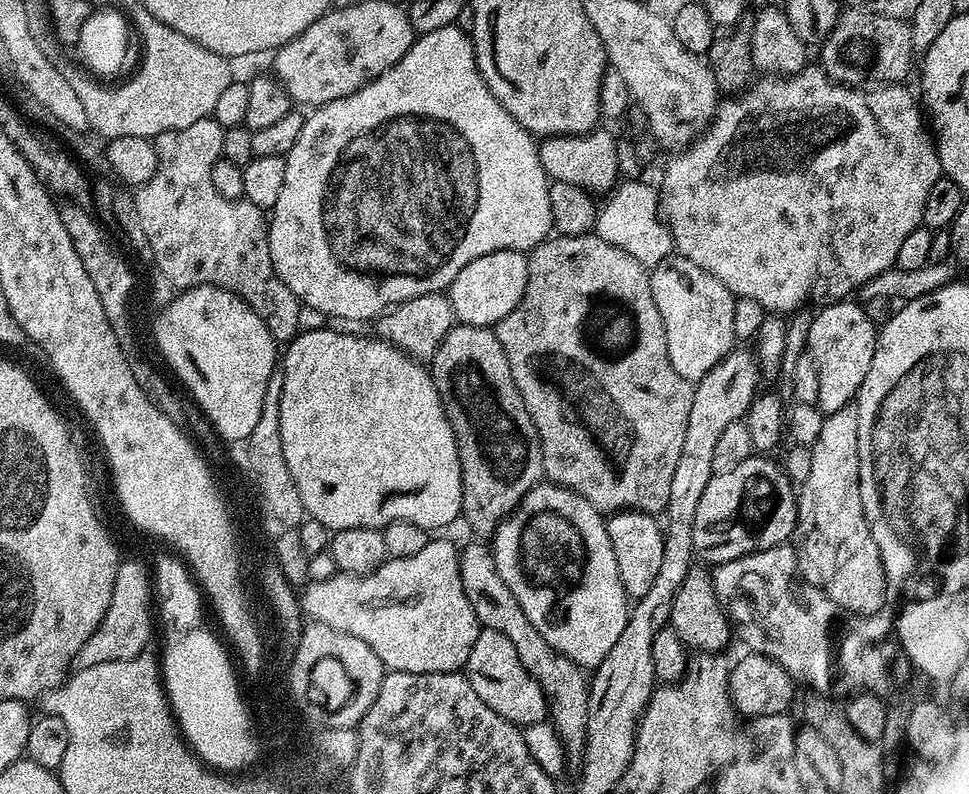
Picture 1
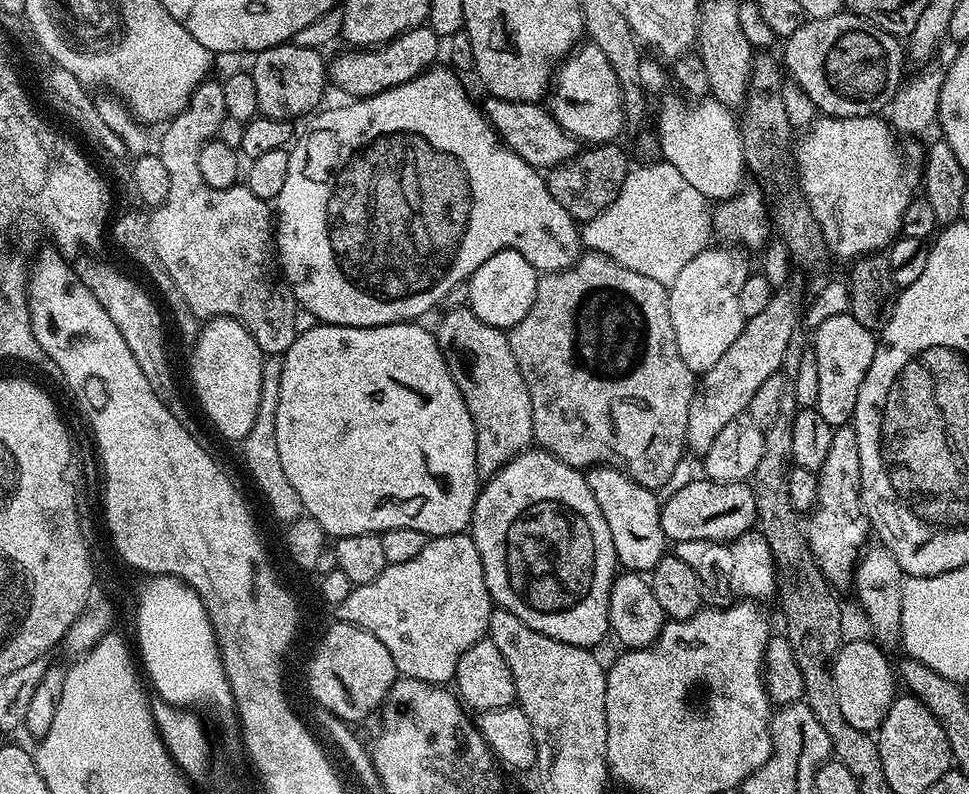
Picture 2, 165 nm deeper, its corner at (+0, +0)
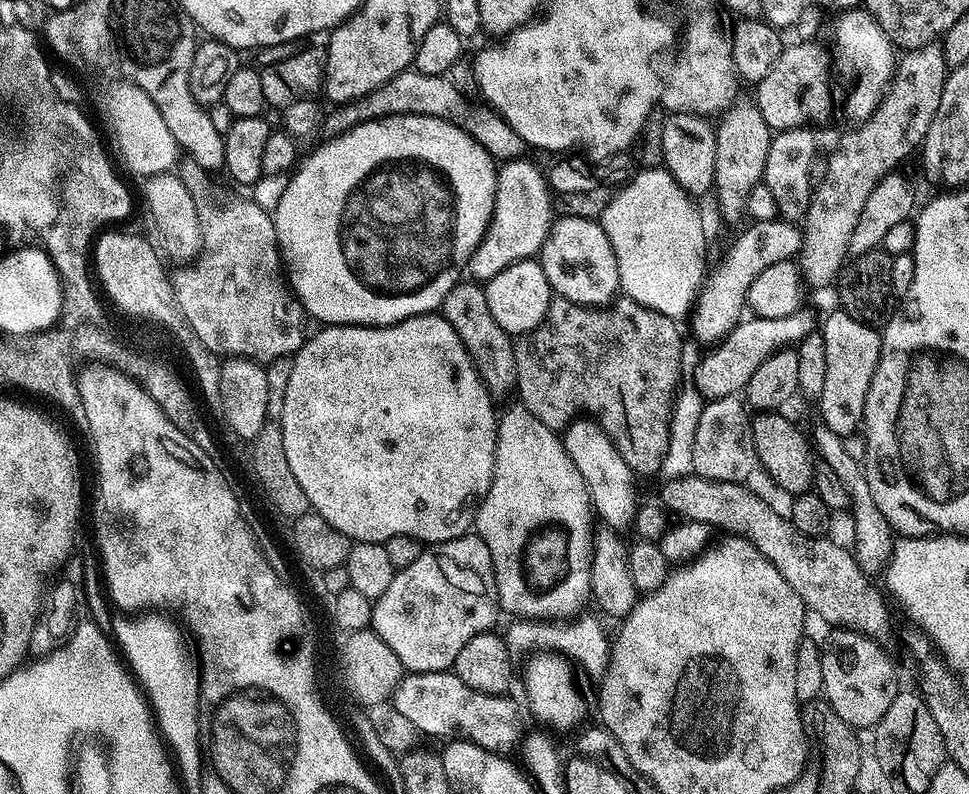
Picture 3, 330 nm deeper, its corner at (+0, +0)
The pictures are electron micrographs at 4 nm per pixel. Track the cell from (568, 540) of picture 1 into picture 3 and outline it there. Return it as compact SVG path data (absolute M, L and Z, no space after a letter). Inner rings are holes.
M516 402L513 408L508 408L499 413L496 426L496 457L494 458L494 470L492 471L492 481L490 490L480 503L480 509L476 512L474 521L474 532L486 542L486 550L490 550L492 555L492 565L494 566L494 578L496 579L496 599L499 607L504 608L512 616L521 616L524 622L564 622L569 618L576 618L580 612L592 600L592 541L594 539L594 509L592 499L588 496L588 487L578 474L578 466L570 462L570 454L566 454L563 439L553 432L550 426L538 422L530 410L526 410L524 405Z

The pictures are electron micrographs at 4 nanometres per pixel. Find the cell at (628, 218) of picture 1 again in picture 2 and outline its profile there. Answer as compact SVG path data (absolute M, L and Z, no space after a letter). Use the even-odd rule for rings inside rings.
M669 163L633 167L622 190L602 212L581 225L581 245L600 252L643 277L670 286L690 259L704 251L712 236L708 202Z

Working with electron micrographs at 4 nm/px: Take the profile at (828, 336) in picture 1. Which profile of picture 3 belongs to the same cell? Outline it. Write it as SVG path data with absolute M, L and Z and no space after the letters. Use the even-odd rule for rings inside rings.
M835 310L823 317L822 331L826 342L826 383L818 401L819 423L825 424L834 434L846 437L855 433L864 423L866 394L880 361L881 333L871 324L850 318L843 310Z

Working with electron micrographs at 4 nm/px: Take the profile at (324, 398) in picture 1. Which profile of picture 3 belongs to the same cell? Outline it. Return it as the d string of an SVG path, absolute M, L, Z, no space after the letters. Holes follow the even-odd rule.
M443 314L411 316L405 320L398 321L396 324L385 324L383 326L365 326L363 324L333 324L331 326L324 326L320 334L304 341L303 346L291 357L291 362L290 382L286 382L286 398L282 402L282 418L280 419L282 422L282 446L286 450L286 462L290 462L290 471L293 472L294 478L298 478L298 486L302 486L302 490L306 490L308 507L311 511L316 512L322 518L326 518L326 522L330 522L330 526L334 526L334 530L346 534L349 541L352 542L361 540L362 542L383 544L385 540L389 540L395 536L409 536L423 542L425 545L431 546L463 536L473 527L476 512L480 509L480 503L483 502L484 496L490 490L490 482L492 481L494 458L496 457L498 408L492 405L494 397L482 382L482 378L478 374L478 370L474 366L474 362L462 342L462 338L458 338L458 334L454 334L454 326L450 326L450 322L446 322Z

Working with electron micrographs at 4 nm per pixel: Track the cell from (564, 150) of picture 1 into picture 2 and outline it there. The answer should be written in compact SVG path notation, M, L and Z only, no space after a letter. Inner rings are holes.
M488 96L482 104L482 111L495 128L504 145L518 158L522 158L532 168L551 170L558 164L565 164L578 151L578 142L553 118L551 111L543 103L510 102L497 96ZM544 107L544 108L543 108Z

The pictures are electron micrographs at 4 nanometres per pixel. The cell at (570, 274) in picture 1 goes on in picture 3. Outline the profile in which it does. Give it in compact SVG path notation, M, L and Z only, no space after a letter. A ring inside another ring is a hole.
M553 298L546 318L532 332L515 341L516 392L538 422L560 434L581 414L591 418L606 430L618 454L626 458L633 472L641 477L659 473L664 467L664 455L670 438L672 407L681 387L680 359L684 344L680 341L680 324L666 314L658 313L638 301L616 298L603 306L579 304Z

